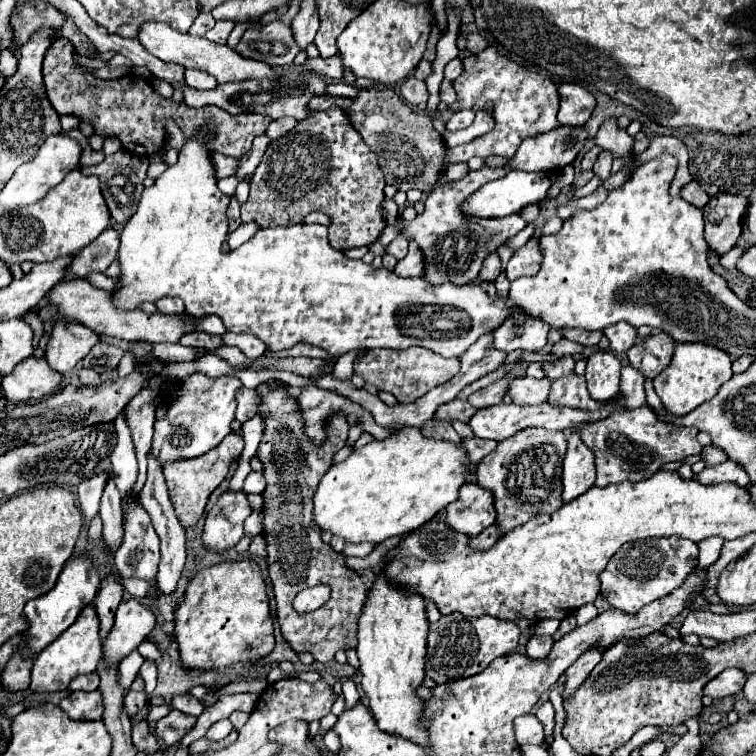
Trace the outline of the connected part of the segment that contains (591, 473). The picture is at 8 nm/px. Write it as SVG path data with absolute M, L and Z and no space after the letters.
M569 435L567 455L563 461L563 501L583 495L595 485L595 457L591 449L579 439L579 435Z

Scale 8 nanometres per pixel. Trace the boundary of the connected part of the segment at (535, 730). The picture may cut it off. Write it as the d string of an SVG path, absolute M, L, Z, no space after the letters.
M533 713L517 717L513 723L513 729L515 729L515 737L517 737L519 745L527 745L527 743L539 745L545 741L543 725L539 723L539 719Z

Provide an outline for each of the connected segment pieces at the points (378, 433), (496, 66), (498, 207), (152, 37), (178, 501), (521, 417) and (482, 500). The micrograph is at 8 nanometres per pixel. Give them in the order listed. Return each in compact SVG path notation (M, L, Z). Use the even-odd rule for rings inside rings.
M307 385L301 391L301 395L297 397L297 403L305 417L305 431L315 443L321 443L325 439L325 431L323 431L325 421L337 411L347 415L349 425L353 425L355 421L361 421L363 431L371 433L375 439L387 439L399 431L399 429L385 429L385 427L377 425L373 421L373 415L369 411L361 409L357 403L341 397L335 391L319 389L315 385Z
M487 47L483 53L479 55L469 55L463 59L463 73L455 79L453 83L453 89L457 93L457 101L453 105L449 105L449 109L453 111L459 111L459 109L473 109L473 111L479 111L479 109L493 109L493 117L497 121L495 129L483 137L477 137L473 139L471 143L465 143L465 145L457 145L457 147L449 147L447 149L447 155L445 155L445 167L443 171L447 169L449 163L457 163L457 161L469 161L469 157L477 155L477 157L489 157L489 155L501 155L505 159L509 159L515 149L521 145L523 139L527 137L537 137L541 133L549 133L553 129L557 129L559 121L557 121L557 109L559 109L559 95L557 95L557 87L551 79L539 75L539 73L533 73L533 71L527 71L523 69L521 65L505 59L503 55L499 55L493 47Z
M509 171L505 177L497 181L489 181L481 189L477 189L463 205L463 211L467 215L477 217L505 217L511 213L519 213L523 207L531 203L541 203L547 199L549 189L555 183L555 175L541 175L539 173L525 173L525 171Z
M155 21L145 23L141 27L137 39L143 43L143 47L149 53L159 57L161 61L177 63L177 65L183 65L185 69L205 69L217 79L217 83L237 83L237 81L249 81L249 79L281 81L281 77L283 77L277 69L273 69L273 65L265 65L263 61L245 59L229 45L217 45L213 41L207 41L205 37L193 37L189 33L179 33L165 23L155 23Z
M229 433L229 437L225 437L225 441L221 441L221 445L217 445L217 449L213 449L201 457L163 465L163 475L165 475L167 487L169 487L169 497L171 497L173 509L185 529L187 529L189 521L199 521L209 495L227 477L229 465L241 455L241 451L243 451L243 437L237 433Z
M499 403L499 405L491 405L491 407L485 407L485 409L479 409L471 421L469 421L469 427L473 429L473 433L481 439L493 439L493 441L505 441L509 437L513 437L515 433L519 433L521 429L529 429L529 427L543 427L543 429L555 429L555 431L565 431L569 429L571 425L579 425L579 423L587 423L587 421L595 421L595 419L601 419L601 417L607 417L609 415L609 407L601 413L585 413L585 411L577 411L577 409L569 409L569 407L563 407L563 409L557 409L557 407L551 407L547 403L543 405L537 405L537 407L523 407L523 405L515 405L515 403Z
M465 483L457 501L453 501L453 505L447 505L445 513L445 523L451 529L475 537L485 527L495 523L493 495L475 483Z

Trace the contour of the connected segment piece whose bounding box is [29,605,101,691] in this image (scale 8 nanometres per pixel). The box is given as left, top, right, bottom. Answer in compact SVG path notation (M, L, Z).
M87 605L81 611L81 617L73 623L73 629L61 633L45 653L39 653L33 661L31 669L31 691L63 691L67 689L69 681L83 673L93 673L101 661L101 637L99 637L99 619L93 605Z

